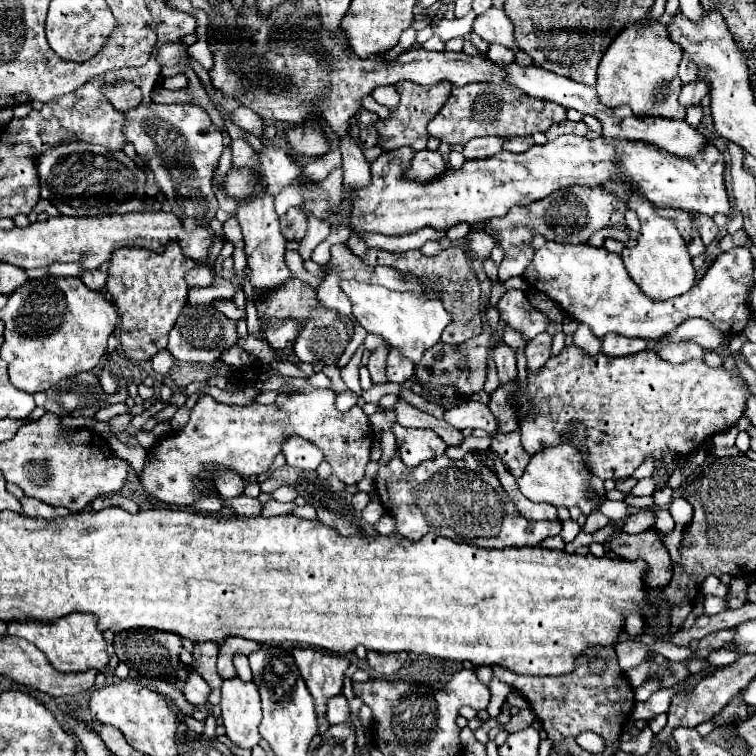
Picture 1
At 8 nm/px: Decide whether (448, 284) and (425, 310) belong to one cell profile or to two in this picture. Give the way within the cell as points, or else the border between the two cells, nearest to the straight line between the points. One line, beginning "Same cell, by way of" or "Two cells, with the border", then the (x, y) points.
Two cells, with the border (441, 300), (446, 311), (453, 315), (453, 321), (444, 329), (441, 340)

